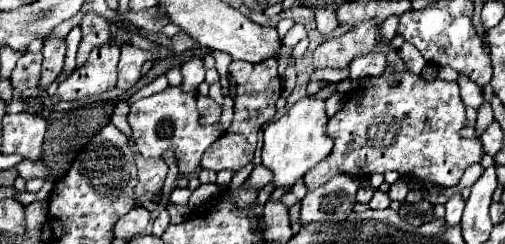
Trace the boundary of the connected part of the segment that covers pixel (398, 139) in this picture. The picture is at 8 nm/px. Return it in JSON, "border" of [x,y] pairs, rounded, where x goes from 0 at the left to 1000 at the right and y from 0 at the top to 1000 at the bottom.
{"border":[[[743,78],[719,86],[675,152],[636,176],[620,217],[620,283],[687,283],[699,242],[731,217],[762,217],[766,275],[778,283],[774,307],[790,316],[790,340],[766,340],[766,299],[754,299],[747,316],[723,316],[723,332],[731,324],[739,340],[735,357],[711,348],[683,389],[687,414],[675,455],[648,496],[648,553],[663,578],[663,602],[600,725],[608,783],[624,783],[671,709],[719,730],[762,701],[790,701],[798,725],[826,725],[869,766],[905,766],[925,676],[956,643],[956,602],[949,570],[917,570],[909,545],[925,512],[925,480],[901,332],[877,332],[869,316],[846,332],[814,299],[798,266],[790,209],[754,160],[754,102]]]}

